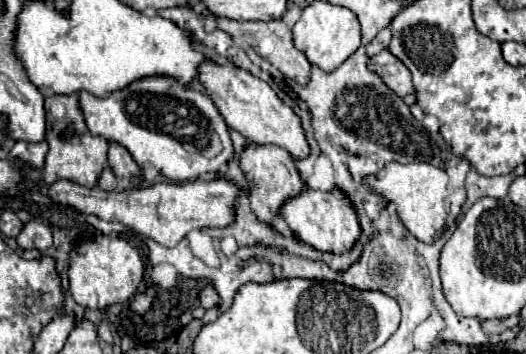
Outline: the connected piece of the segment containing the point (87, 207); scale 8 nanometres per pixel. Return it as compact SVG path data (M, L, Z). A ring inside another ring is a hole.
M216 177L212 181L188 181L188 183L156 183L152 187L146 189L130 189L130 191L112 191L112 193L104 193L100 187L94 189L86 189L82 185L76 185L72 181L56 181L54 185L46 185L44 191L58 203L62 205L70 205L74 209L78 209L80 213L94 213L100 219L106 221L118 221L124 223L126 227L134 229L140 235L146 235L154 241L158 241L164 247L176 247L192 229L204 229L204 227L228 227L234 223L234 207L238 203L238 199L242 195L248 195L246 189L240 189L234 181L224 179L224 177Z

